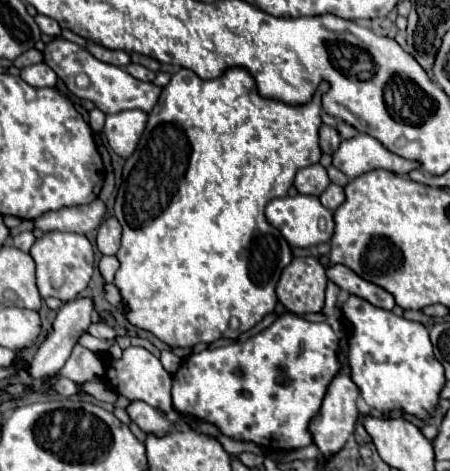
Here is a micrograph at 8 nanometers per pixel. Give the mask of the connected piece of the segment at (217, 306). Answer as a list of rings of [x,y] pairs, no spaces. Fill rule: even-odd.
[[[181,69],[171,77],[169,85],[163,87],[159,105],[149,113],[145,133],[143,133],[135,153],[123,165],[123,183],[119,187],[117,199],[115,199],[115,217],[123,227],[121,247],[115,255],[121,263],[119,271],[115,273],[115,287],[121,293],[123,315],[131,325],[153,333],[159,341],[163,341],[171,349],[175,349],[175,347],[193,347],[197,343],[213,343],[217,339],[227,339],[227,337],[239,339],[241,333],[255,327],[265,315],[269,315],[275,309],[275,303],[277,303],[275,285],[279,281],[283,267],[287,267],[291,263],[293,253],[291,253],[291,247],[285,241],[285,237],[267,223],[263,213],[265,213],[265,205],[271,199],[287,195],[289,187],[293,185],[295,173],[301,167],[317,163],[317,145],[319,145],[317,131],[321,127],[321,95],[325,91],[327,91],[327,83],[319,85],[319,91],[315,93],[313,101],[309,101],[307,105],[291,107],[281,101],[259,97],[255,81],[245,69],[227,69],[227,73],[223,73],[223,77],[217,77],[211,81],[199,79],[189,69]],[[233,317],[239,319],[239,327],[235,329],[235,335],[231,335],[231,319]]]

